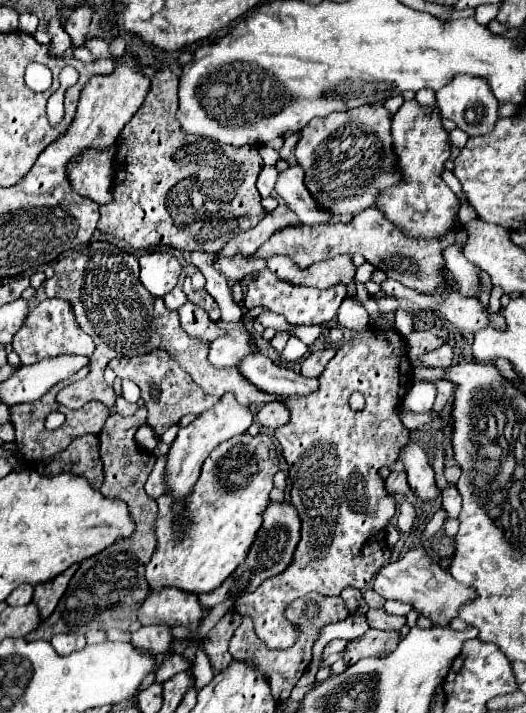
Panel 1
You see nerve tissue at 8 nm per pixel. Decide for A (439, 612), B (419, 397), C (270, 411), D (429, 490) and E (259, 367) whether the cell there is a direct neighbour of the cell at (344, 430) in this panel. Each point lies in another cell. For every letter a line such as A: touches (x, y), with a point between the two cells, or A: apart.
A: touches (377, 572)
B: touches (406, 393)
C: touches (289, 416)
D: touches (402, 448)
E: touches (309, 394)

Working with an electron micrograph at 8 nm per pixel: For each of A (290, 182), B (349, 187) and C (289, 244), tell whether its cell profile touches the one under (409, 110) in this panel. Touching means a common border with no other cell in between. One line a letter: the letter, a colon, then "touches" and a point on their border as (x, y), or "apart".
A: apart
B: touches (396, 160)
C: touches (405, 232)

